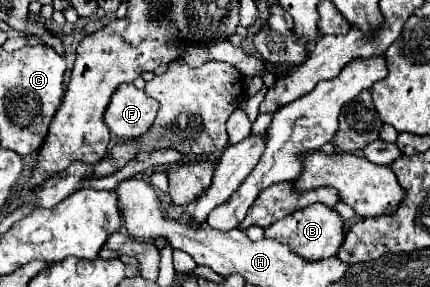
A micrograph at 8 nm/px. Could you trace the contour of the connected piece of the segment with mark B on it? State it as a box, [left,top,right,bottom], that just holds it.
[265,203,345,261]

